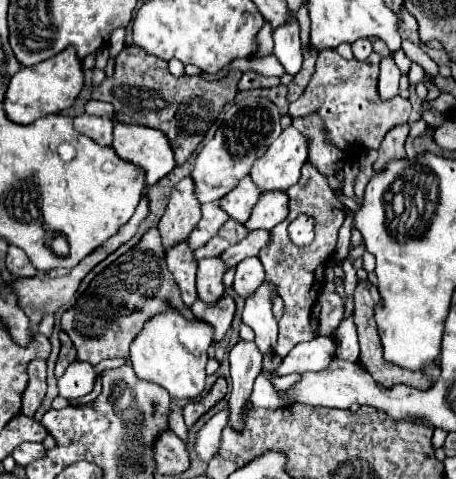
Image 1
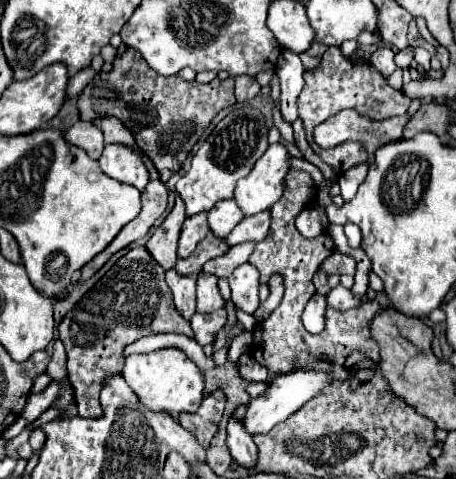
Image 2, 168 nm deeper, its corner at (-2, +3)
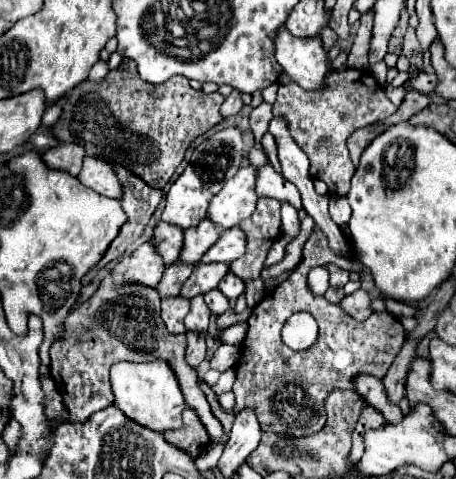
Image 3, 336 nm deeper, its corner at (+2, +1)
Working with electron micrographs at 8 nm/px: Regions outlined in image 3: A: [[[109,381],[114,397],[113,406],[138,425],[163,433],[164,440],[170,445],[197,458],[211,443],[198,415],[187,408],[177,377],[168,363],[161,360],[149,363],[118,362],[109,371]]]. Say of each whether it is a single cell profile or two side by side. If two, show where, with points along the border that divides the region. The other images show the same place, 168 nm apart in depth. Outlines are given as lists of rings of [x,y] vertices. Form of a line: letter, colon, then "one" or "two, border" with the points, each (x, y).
A: two, border (187, 408), (181, 413), (181, 425), (177, 428), (167, 429), (163, 433)

